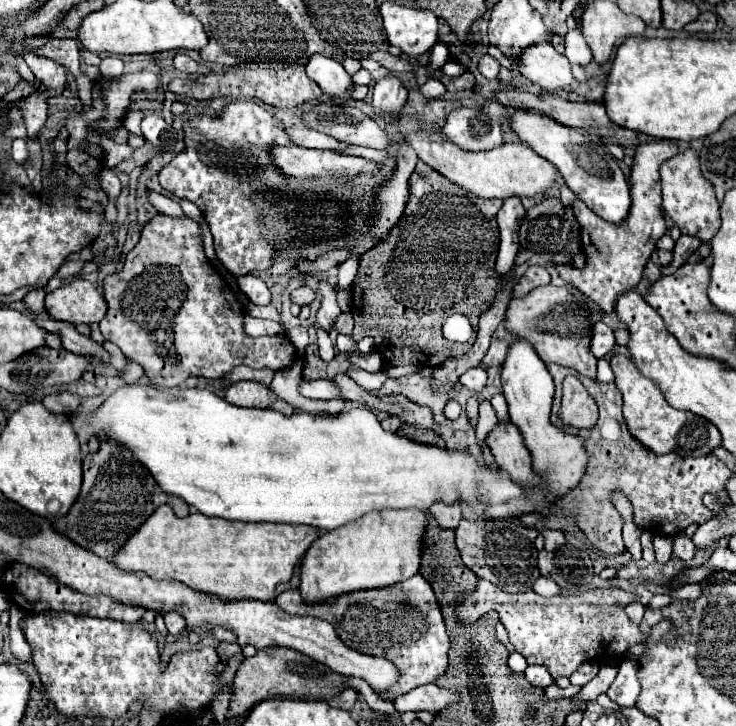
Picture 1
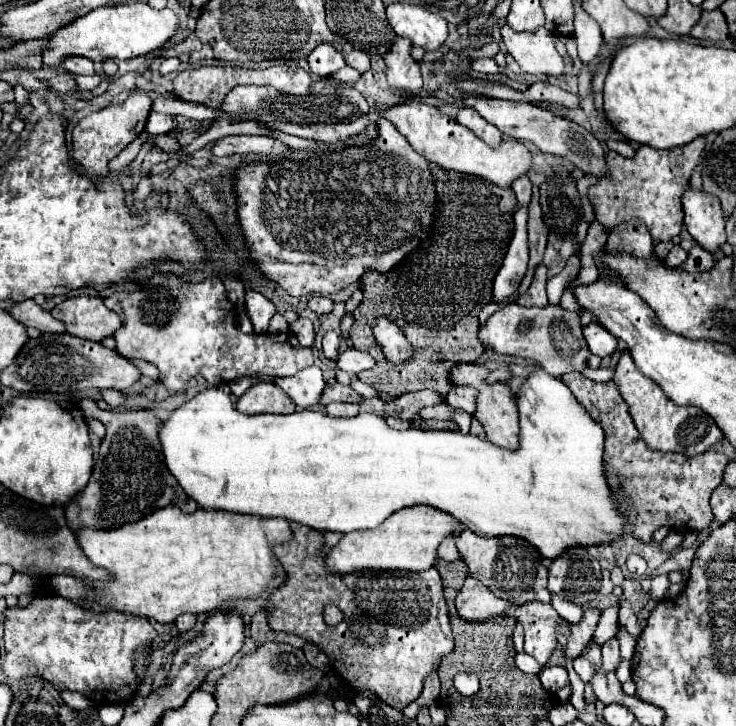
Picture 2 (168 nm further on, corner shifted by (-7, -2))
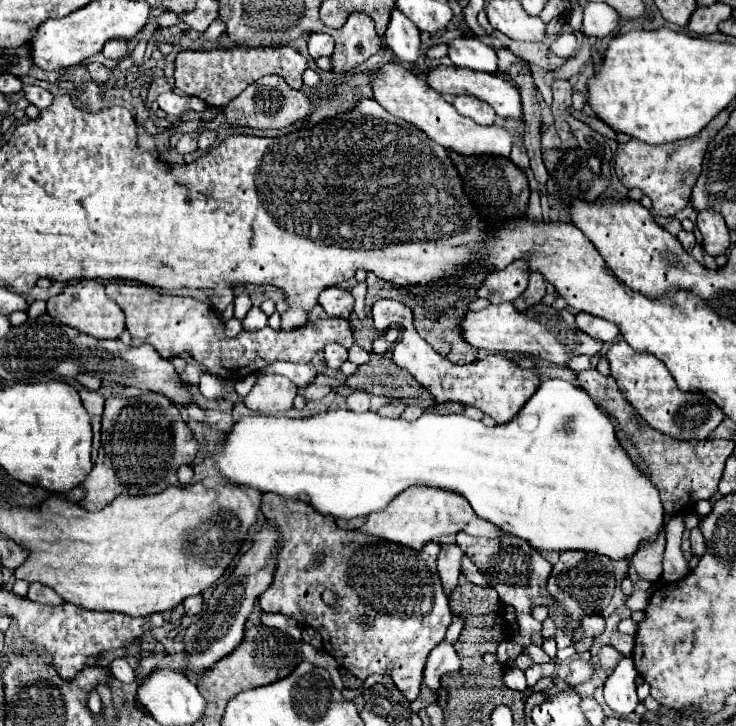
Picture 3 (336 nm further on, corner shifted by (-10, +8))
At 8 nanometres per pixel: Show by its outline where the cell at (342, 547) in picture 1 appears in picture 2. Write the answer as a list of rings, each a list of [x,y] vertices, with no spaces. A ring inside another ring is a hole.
[[[411,506],[391,514],[379,528],[357,530],[343,536],[343,540],[327,554],[327,566],[333,572],[347,574],[349,570],[427,570],[435,562],[437,546],[443,538],[455,534],[459,524],[453,516],[435,510],[433,506]]]

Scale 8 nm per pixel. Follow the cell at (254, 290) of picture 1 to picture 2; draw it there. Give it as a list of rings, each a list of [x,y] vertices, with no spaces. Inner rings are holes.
[[[249,290],[247,296],[245,296],[245,308],[247,308],[249,320],[251,320],[251,324],[253,324],[253,330],[255,330],[257,334],[267,332],[269,320],[271,320],[271,316],[275,314],[273,302],[269,302],[263,294],[259,294],[259,292],[255,292],[255,290]]]

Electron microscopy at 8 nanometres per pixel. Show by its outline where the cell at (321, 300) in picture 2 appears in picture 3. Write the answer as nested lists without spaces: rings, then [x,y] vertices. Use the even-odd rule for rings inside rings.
[[[332,286],[332,288],[326,288],[324,292],[320,292],[318,304],[326,310],[326,314],[328,314],[328,316],[348,318],[348,316],[350,316],[350,312],[352,312],[354,298],[352,298],[352,294],[350,294],[350,292],[340,290],[340,288]]]

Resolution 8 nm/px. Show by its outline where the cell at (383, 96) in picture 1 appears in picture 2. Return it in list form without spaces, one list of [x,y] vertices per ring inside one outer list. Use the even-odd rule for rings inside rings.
[[[397,36],[393,46],[383,56],[387,64],[387,82],[393,90],[405,90],[417,94],[423,86],[419,64],[411,58],[411,40]]]

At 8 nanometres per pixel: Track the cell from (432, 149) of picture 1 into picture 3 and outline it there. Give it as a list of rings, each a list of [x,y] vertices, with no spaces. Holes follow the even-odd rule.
[[[384,64],[376,70],[372,82],[374,98],[386,108],[392,116],[402,118],[416,128],[420,128],[430,140],[444,146],[446,150],[464,154],[464,156],[478,156],[478,154],[492,154],[492,156],[510,156],[512,150],[512,132],[502,126],[480,126],[474,120],[456,112],[452,104],[448,104],[434,88],[430,88],[424,80],[416,78],[410,70],[398,64]]]

